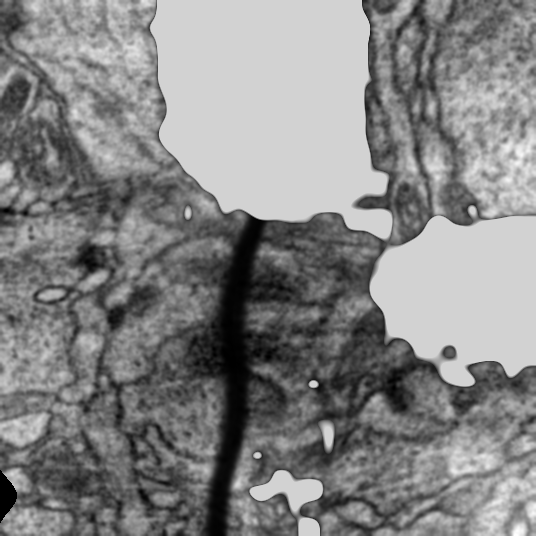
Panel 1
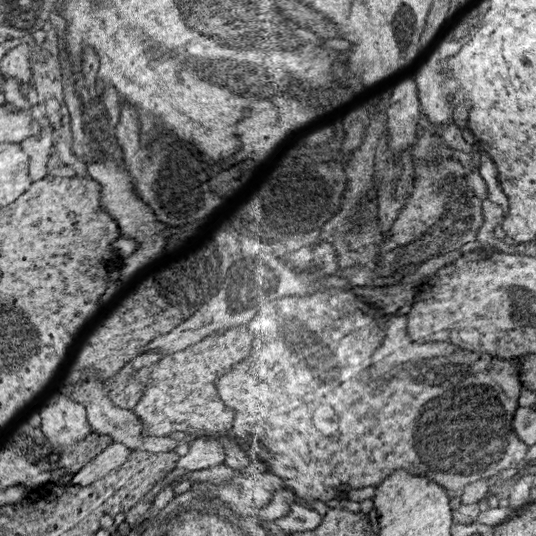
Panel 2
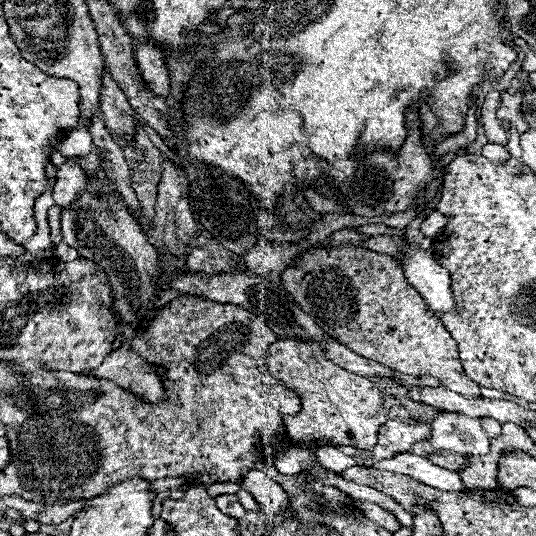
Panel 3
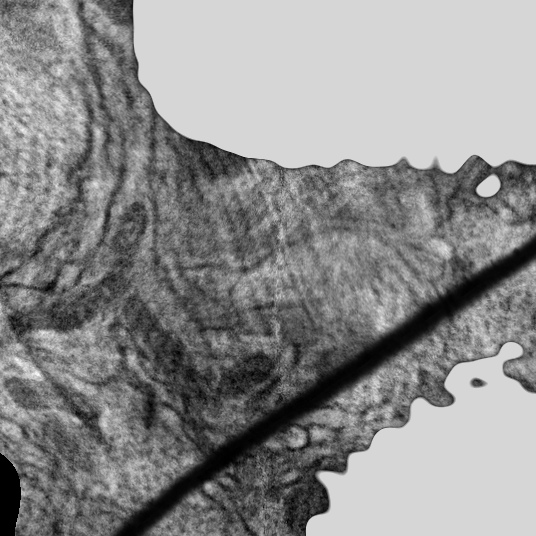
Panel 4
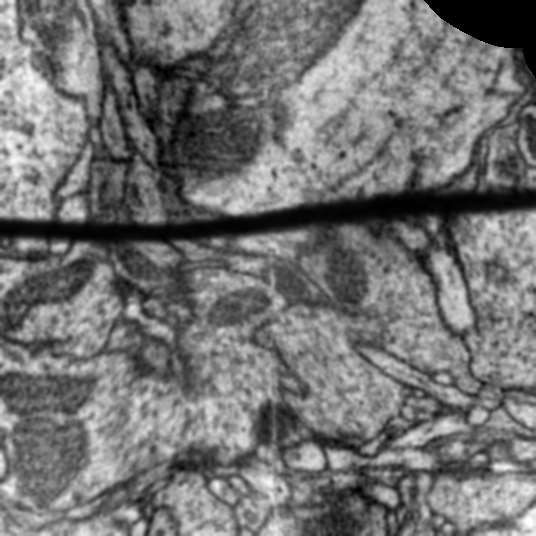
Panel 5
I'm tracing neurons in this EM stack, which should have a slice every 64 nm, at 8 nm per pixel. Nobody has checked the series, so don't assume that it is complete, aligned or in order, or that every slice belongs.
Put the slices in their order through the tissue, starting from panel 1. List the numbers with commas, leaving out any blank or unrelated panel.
1, 4, 5, 3, 2

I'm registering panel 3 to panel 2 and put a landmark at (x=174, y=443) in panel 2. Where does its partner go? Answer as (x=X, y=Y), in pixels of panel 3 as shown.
(x=340, y=457)

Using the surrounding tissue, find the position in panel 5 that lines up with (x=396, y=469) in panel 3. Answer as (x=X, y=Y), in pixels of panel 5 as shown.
(x=394, y=459)

